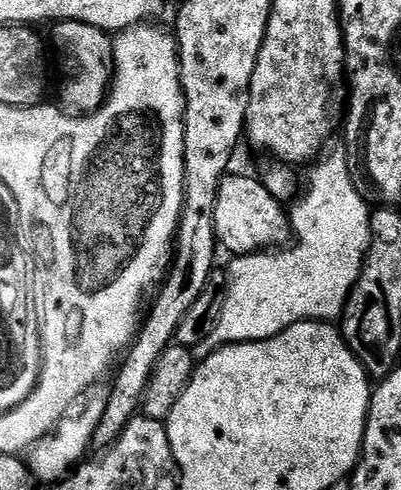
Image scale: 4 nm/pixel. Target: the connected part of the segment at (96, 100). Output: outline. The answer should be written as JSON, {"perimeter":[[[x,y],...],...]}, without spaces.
{"perimeter":[[[59,21],[52,26],[53,45],[57,48],[57,53],[61,56],[61,73],[65,78],[61,81],[61,101],[70,114],[84,115],[93,113],[105,102],[109,95],[111,84],[111,41],[100,29],[91,27],[87,23],[78,21]]]}

